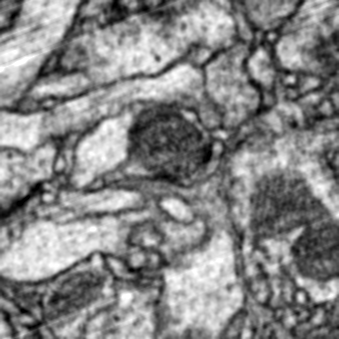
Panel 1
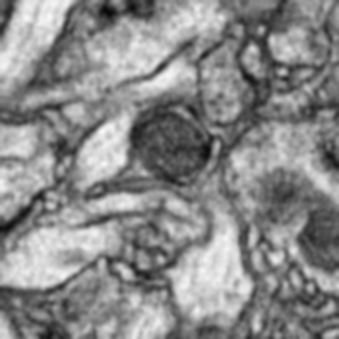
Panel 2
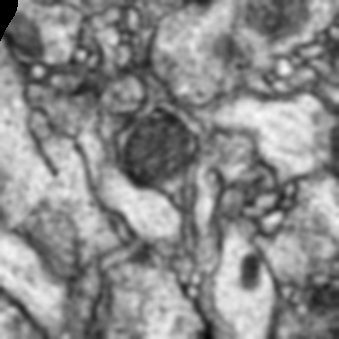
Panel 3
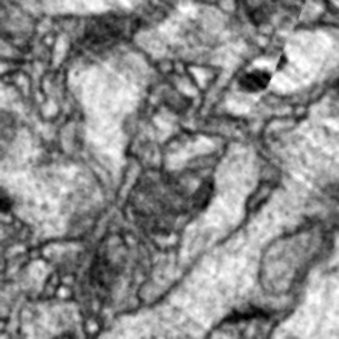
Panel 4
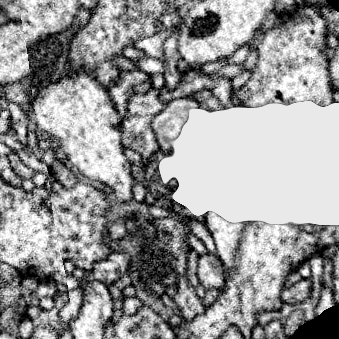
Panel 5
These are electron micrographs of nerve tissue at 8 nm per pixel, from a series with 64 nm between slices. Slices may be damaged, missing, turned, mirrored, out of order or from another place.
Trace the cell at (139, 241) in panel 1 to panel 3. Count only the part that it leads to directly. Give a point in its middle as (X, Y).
(234, 198)

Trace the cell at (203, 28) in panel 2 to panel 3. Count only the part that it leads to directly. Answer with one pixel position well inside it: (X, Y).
(28, 198)

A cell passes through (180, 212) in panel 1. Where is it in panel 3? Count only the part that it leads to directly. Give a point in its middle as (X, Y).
(208, 183)

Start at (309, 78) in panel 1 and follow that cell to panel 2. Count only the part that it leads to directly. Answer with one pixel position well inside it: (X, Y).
(296, 78)

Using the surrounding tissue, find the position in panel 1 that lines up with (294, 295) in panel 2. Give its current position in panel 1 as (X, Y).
(285, 303)

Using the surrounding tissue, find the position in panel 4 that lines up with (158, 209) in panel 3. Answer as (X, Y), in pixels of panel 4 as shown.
(232, 165)

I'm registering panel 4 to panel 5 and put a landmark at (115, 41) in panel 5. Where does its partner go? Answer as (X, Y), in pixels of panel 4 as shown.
(172, 54)

